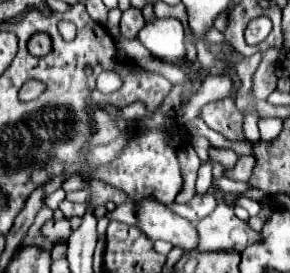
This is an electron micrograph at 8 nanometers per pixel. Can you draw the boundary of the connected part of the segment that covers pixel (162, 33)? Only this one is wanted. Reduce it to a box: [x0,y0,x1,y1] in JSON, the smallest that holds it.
[137,18,185,60]

